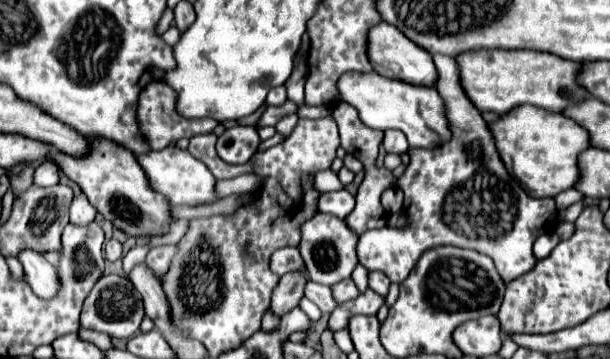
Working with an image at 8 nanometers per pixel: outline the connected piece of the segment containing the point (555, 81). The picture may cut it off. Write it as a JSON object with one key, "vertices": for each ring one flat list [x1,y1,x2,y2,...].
{"vertices":[[481,48,461,52,459,56,455,56,455,62,459,64,463,92,467,92,467,98,481,112,505,114,517,104,533,104,551,112,563,112,565,106,577,104,589,96,575,82,579,64,549,52]]}

